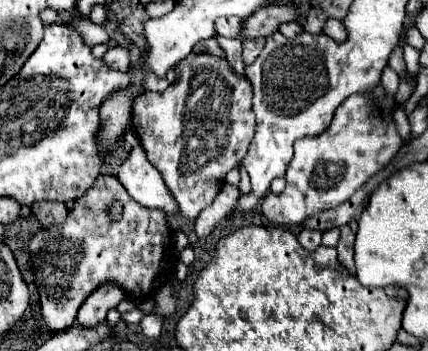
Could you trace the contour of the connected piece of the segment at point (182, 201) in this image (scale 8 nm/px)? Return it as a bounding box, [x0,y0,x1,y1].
[133,53,255,221]

